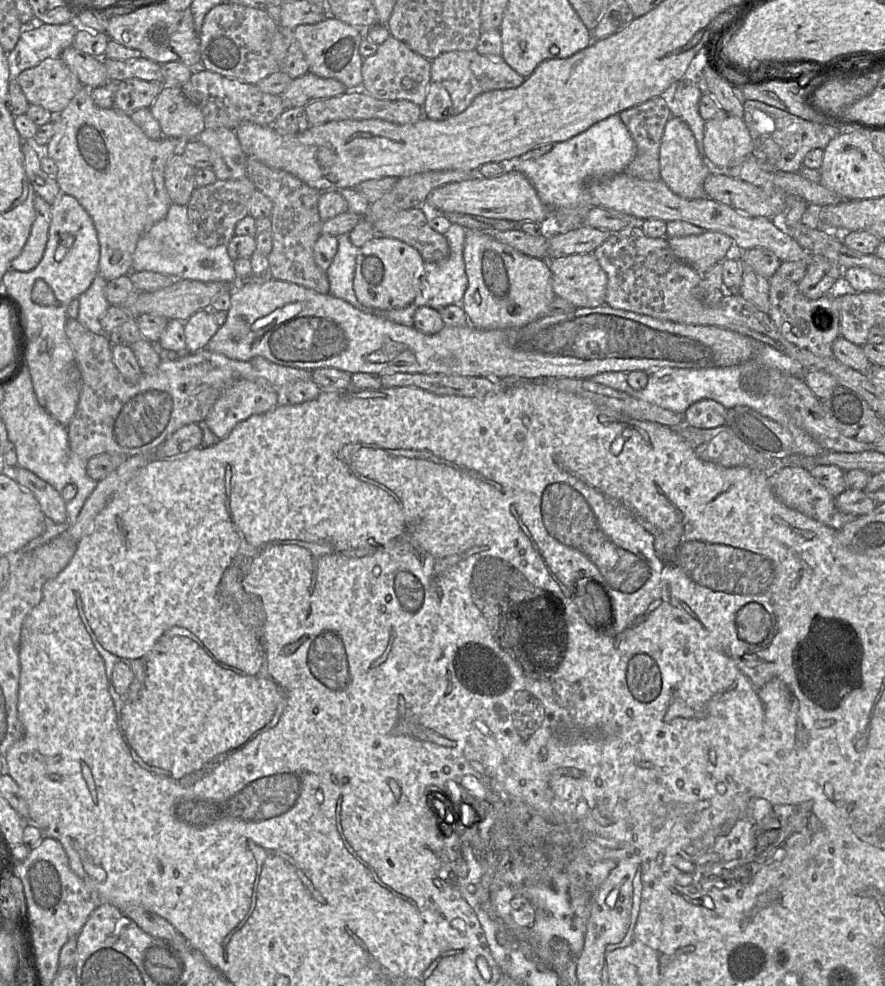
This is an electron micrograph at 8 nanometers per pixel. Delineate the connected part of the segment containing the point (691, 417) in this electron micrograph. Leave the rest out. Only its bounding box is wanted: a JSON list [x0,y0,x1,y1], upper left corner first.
[684,399,726,429]

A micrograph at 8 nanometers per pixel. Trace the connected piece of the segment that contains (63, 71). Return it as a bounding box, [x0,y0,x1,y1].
[17,58,83,115]

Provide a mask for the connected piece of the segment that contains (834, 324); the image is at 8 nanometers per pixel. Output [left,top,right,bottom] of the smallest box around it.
[767,274,840,357]

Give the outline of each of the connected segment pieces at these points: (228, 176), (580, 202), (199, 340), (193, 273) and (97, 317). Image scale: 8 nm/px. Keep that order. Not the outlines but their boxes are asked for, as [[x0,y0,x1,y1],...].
[[192,128,247,180],[504,114,637,233],[183,309,219,354],[131,204,238,285],[77,274,110,337]]

